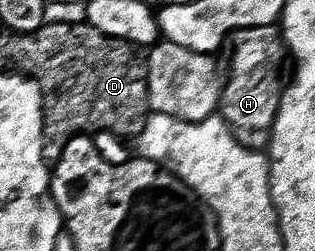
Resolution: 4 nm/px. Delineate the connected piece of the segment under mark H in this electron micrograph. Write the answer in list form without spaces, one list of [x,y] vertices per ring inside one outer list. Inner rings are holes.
[[[277,26],[249,27],[246,31],[235,31],[232,36],[234,48],[230,51],[230,80],[225,80],[220,104],[220,118],[230,126],[230,131],[249,151],[265,152],[270,145],[270,134],[278,116],[278,101],[284,87],[282,79],[282,58],[287,58],[288,52]]]

